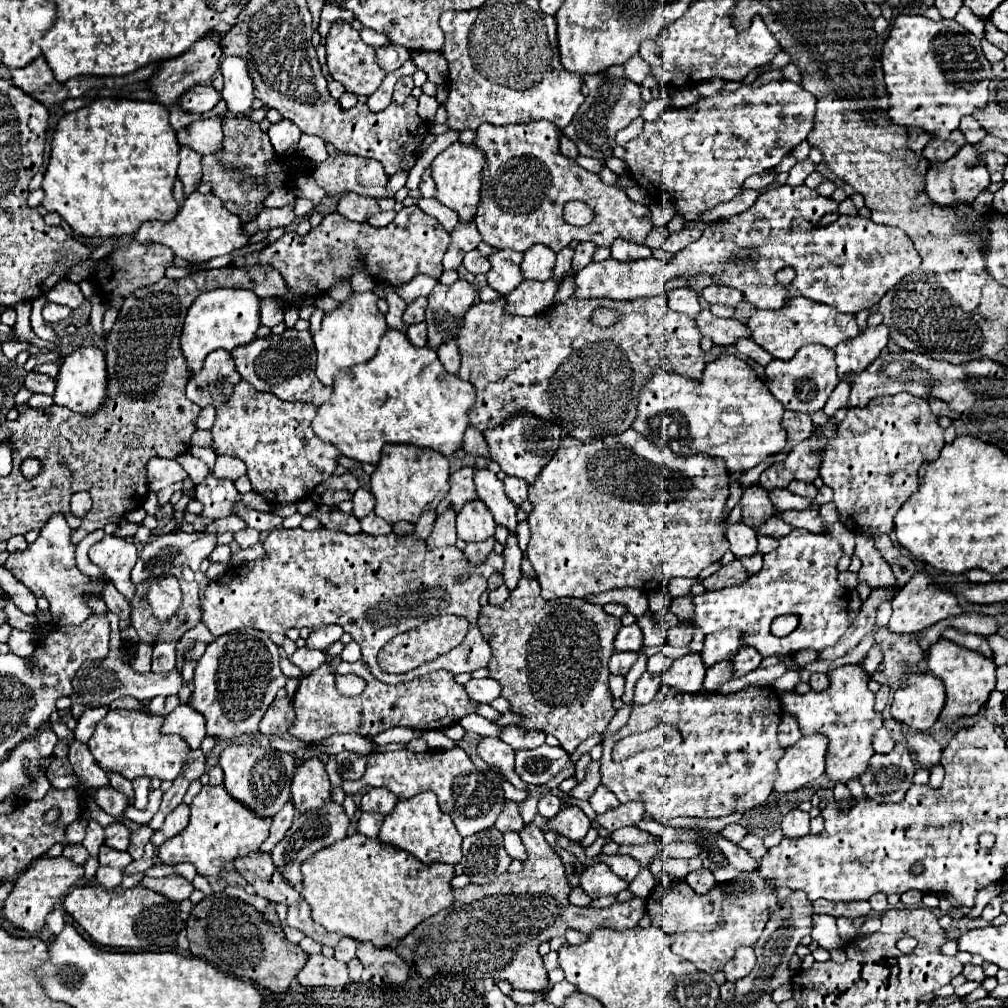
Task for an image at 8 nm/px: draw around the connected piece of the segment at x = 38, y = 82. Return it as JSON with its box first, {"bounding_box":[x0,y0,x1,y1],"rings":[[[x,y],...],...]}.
{"bounding_box":[12,56,98,104],"rings":[[[44,56],[32,60],[28,66],[12,70],[12,80],[18,88],[22,88],[32,98],[42,104],[60,104],[68,98],[80,96],[86,88],[98,88],[98,78],[80,76],[68,82],[56,82],[52,78],[52,70],[44,62]]]}

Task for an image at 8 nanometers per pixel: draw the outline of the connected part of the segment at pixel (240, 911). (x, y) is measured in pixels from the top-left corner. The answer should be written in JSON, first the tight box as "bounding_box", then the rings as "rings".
{"bounding_box":[186,894,308,992],"rings":[[[226,894],[206,896],[200,904],[196,904],[186,922],[186,930],[190,952],[194,956],[210,962],[228,976],[248,978],[272,992],[284,992],[308,960],[308,954],[300,948],[300,944],[286,940],[280,924],[264,920],[252,904]]]}

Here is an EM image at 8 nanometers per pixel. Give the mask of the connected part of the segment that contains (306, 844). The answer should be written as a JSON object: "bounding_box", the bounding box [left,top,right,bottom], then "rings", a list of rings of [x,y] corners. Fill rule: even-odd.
{"bounding_box":[270,802,348,886],"rings":[[[326,802],[320,810],[308,810],[308,814],[296,814],[296,822],[290,826],[288,834],[282,838],[282,842],[278,842],[278,846],[270,852],[272,860],[276,864],[276,868],[282,872],[282,876],[292,884],[292,886],[300,886],[302,882],[302,874],[300,874],[300,864],[310,858],[316,850],[330,846],[338,840],[342,840],[346,836],[348,830],[348,816],[344,812],[344,808],[336,802]]]}

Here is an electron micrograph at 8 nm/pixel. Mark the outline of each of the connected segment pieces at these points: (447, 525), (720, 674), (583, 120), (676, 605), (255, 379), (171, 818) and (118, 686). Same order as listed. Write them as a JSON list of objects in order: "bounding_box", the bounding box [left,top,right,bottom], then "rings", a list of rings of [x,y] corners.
[{"bounding_box":[426,510,456,550],"rings":[[[446,510],[444,514],[438,516],[432,534],[426,538],[428,550],[456,544],[456,526],[454,526],[454,522],[456,522],[456,512],[454,510]]]},{"bounding_box":[704,662,734,692],"rings":[[[718,662],[716,666],[712,666],[712,670],[706,670],[704,690],[714,692],[722,684],[726,684],[730,678],[734,678],[734,674],[732,674],[732,662]]]},{"bounding_box":[564,66,644,156],"rings":[[[612,66],[604,70],[604,74],[586,74],[584,84],[590,88],[590,94],[578,108],[572,124],[564,128],[564,134],[578,146],[578,152],[582,156],[612,156],[612,150],[616,146],[616,132],[628,126],[642,112],[644,100],[640,98],[640,86],[626,78],[624,66]]]},{"bounding_box":[670,596,692,622],"rings":[[[686,596],[686,598],[680,598],[680,600],[674,600],[670,610],[672,610],[682,622],[692,620],[692,596]]]},{"bounding_box":[232,328,332,406],"rings":[[[288,328],[280,336],[272,334],[268,338],[256,338],[248,346],[238,346],[236,350],[232,350],[232,356],[236,360],[236,370],[240,372],[242,380],[250,382],[260,392],[270,392],[278,396],[280,400],[310,402],[314,406],[320,406],[332,394],[332,388],[324,386],[314,376],[316,350],[310,332],[298,332],[294,328]]]},{"bounding_box":[150,804,190,846],"rings":[[[186,804],[176,806],[176,808],[166,816],[162,828],[154,832],[154,836],[150,838],[150,842],[152,842],[154,846],[160,846],[164,840],[168,840],[168,838],[176,836],[178,832],[182,832],[182,830],[188,826],[188,820],[190,820],[190,808],[188,808]]]},{"bounding_box":[70,612,186,720],"rings":[[[106,612],[104,616],[110,620],[110,628],[112,628],[112,652],[108,654],[108,658],[104,658],[100,662],[86,662],[78,670],[78,674],[74,678],[74,694],[70,696],[72,698],[72,714],[76,720],[82,716],[82,712],[86,708],[108,706],[112,700],[122,698],[122,696],[132,696],[132,698],[144,702],[144,700],[152,700],[154,696],[178,694],[182,690],[182,686],[186,684],[182,680],[182,672],[178,668],[174,668],[166,674],[154,674],[154,672],[138,674],[138,672],[134,672],[130,668],[130,654],[120,638],[120,620],[112,612]]]}]

